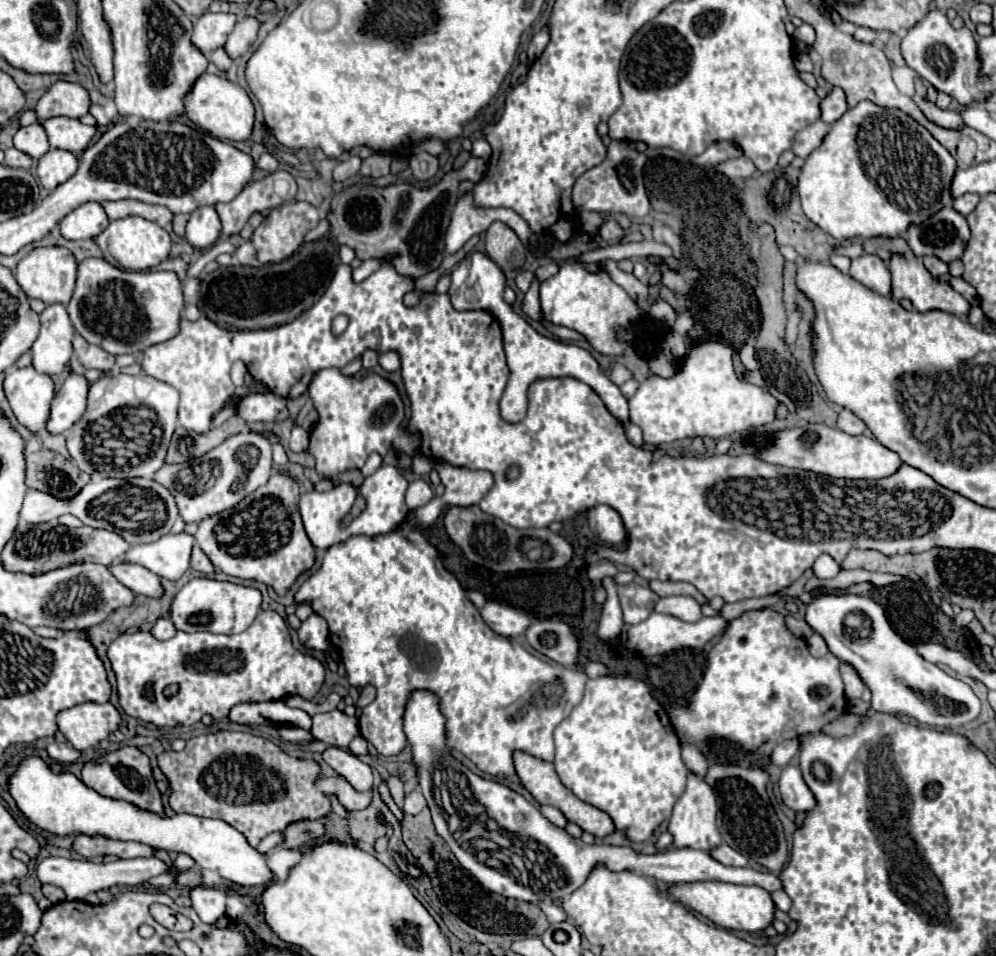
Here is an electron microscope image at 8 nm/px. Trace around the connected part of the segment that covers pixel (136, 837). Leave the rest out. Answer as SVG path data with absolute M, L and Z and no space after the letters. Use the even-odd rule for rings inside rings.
M30 757L20 763L18 771L10 777L10 793L28 820L48 834L104 835L110 839L140 841L158 851L166 849L168 853L186 853L196 861L200 869L216 871L218 875L240 887L268 885L274 879L274 873L266 863L266 855L246 843L246 837L232 825L220 819L204 819L186 813L160 817L150 811L142 811L126 801L102 797L68 771L56 775L40 757Z

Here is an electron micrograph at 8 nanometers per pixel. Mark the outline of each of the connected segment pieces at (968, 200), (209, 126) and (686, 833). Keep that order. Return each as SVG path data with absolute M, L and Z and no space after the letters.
M968 193L968 195L962 195L962 197L956 197L956 199L954 199L954 209L956 209L958 213L962 213L962 215L968 215L968 213L972 213L972 211L976 209L978 201L980 201L978 195Z
M204 73L192 87L192 91L186 95L184 99L186 103L186 115L204 131L208 131L210 135L218 137L218 139L228 139L228 141L246 141L252 137L252 129L254 129L254 105L248 97L248 93L218 75L212 73Z
M688 773L688 785L678 803L674 805L672 817L668 821L668 833L674 837L674 847L690 847L700 851L710 851L722 843L720 831L716 827L716 797L708 783L704 783L702 777L696 777L694 773Z

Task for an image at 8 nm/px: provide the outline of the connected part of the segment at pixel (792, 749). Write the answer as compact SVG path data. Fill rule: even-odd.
M792 739L792 741L784 741L776 751L774 751L774 763L776 765L788 765L788 761L798 753L798 741Z

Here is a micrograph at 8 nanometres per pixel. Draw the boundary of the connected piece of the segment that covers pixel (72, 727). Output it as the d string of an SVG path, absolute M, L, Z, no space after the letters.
M86 701L60 711L56 723L74 749L86 751L108 739L110 733L118 729L122 723L122 713L112 703Z

